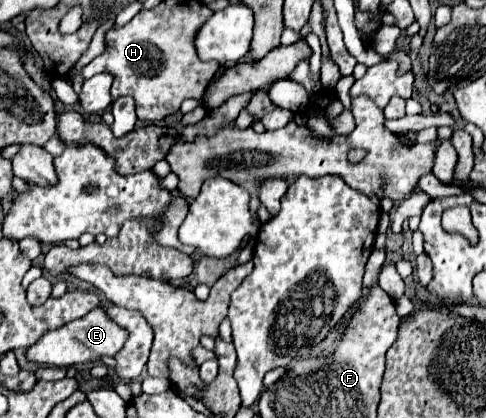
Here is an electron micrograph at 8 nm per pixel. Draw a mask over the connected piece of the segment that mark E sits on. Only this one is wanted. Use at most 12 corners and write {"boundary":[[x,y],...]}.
{"boundary":[[104,308],[44,334],[28,360],[70,368],[116,356],[128,332]]}

